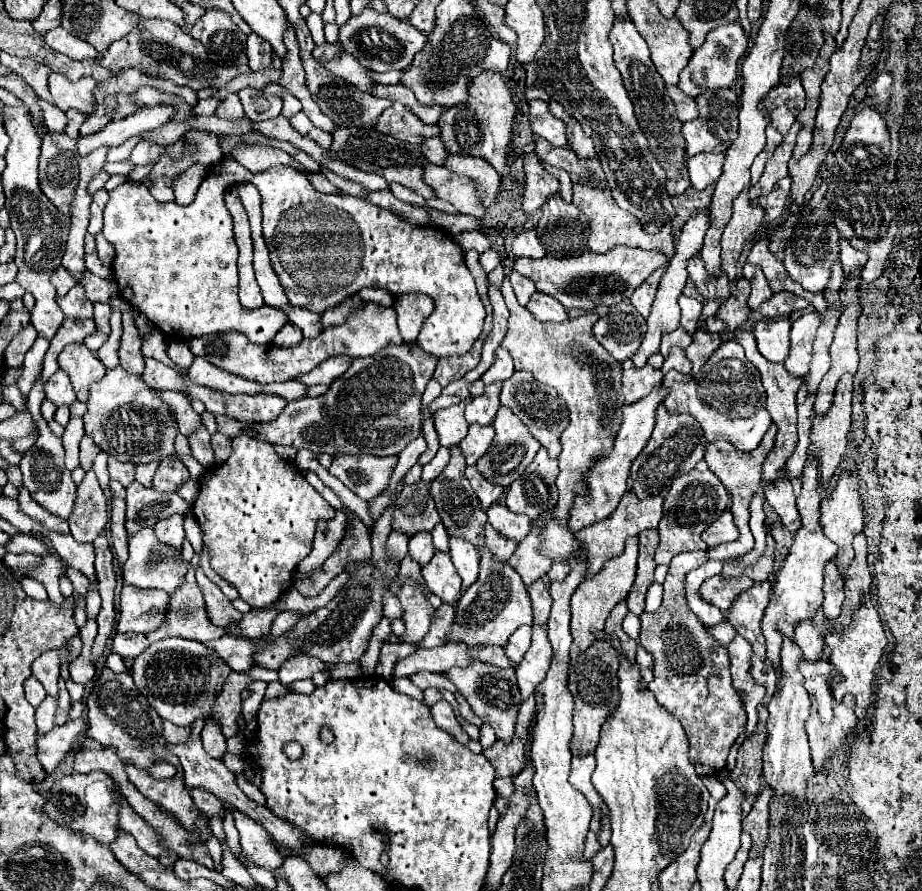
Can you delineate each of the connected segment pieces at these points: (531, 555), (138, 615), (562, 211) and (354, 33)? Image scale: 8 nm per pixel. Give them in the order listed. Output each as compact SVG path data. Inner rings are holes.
M533 523L531 533L519 543L517 551L507 561L521 575L525 585L531 585L535 579L541 579L551 567L551 559L539 553L539 533L541 529L535 529Z
M123 585L119 599L119 633L151 633L155 631L167 613L169 595L159 589L141 589Z
M559 195L551 197L543 207L537 223L537 237L551 257L571 257L587 251L589 222L573 205L565 203Z
M363 9L361 15L355 15L355 17L349 17L347 23L339 29L339 45L355 55L359 59L359 63L365 67L365 69L373 69L373 71L381 71L381 73L387 73L387 71L403 71L411 65L413 57L417 51L421 51L427 43L427 37L413 29L409 25L409 21L405 19L397 19L389 13L377 13L373 9Z

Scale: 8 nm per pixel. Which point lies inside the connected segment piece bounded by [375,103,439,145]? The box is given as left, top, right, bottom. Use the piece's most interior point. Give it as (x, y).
(398, 122)

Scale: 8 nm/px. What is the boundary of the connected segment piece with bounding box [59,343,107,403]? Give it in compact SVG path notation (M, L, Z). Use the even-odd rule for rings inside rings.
M71 343L59 353L59 367L67 371L73 389L77 393L79 401L87 401L87 389L93 381L103 379L105 367L103 363L83 345L83 343Z

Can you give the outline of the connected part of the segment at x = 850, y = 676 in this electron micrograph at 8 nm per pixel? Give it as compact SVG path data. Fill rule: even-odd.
M863 595L863 603L861 607L855 611L851 623L839 631L839 633L833 633L833 635L827 635L825 641L831 645L833 653L831 653L831 663L835 667L835 671L843 677L843 681L839 683L833 683L833 693L835 693L835 699L843 699L845 693L851 693L855 697L855 711L857 711L857 717L863 719L865 713L869 711L871 707L871 695L873 695L873 679L875 679L875 669L879 665L879 659L883 655L883 649L887 645L887 639L885 639L885 633L883 633L883 627L881 627L881 619L877 615L877 609L873 607L871 603L871 597L869 595Z

